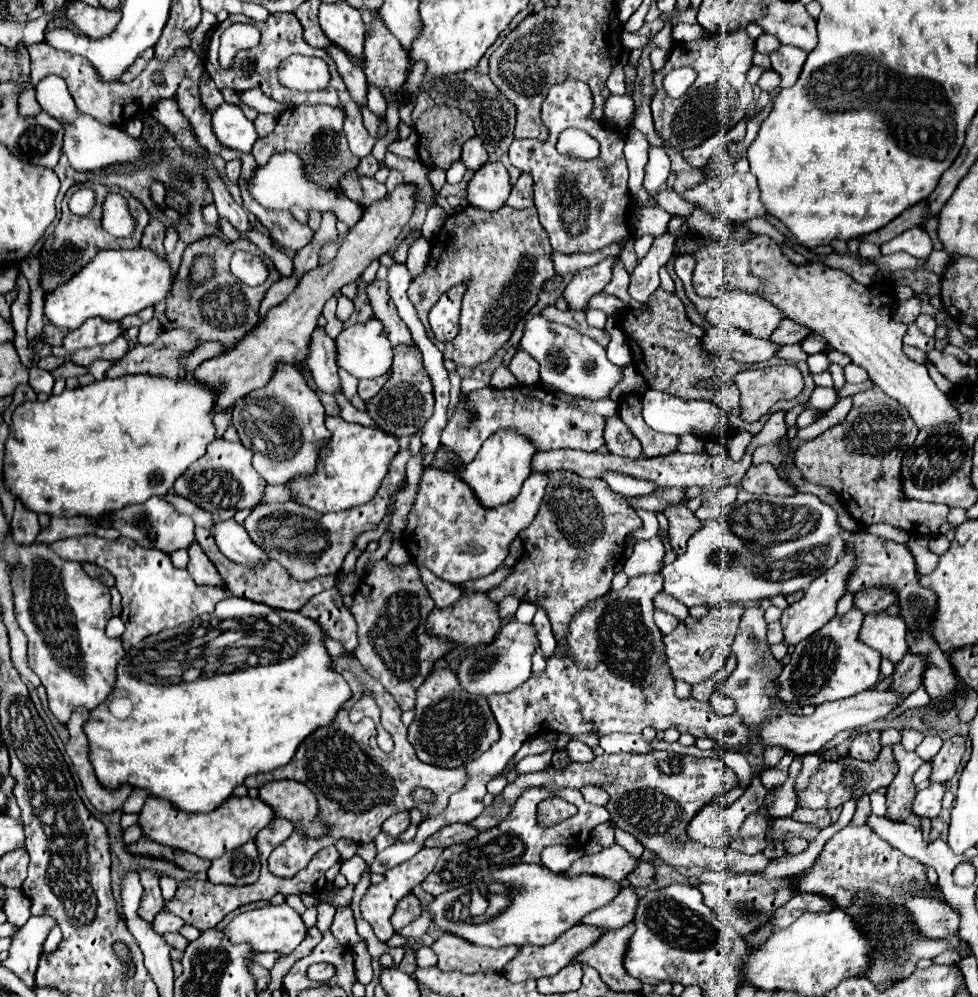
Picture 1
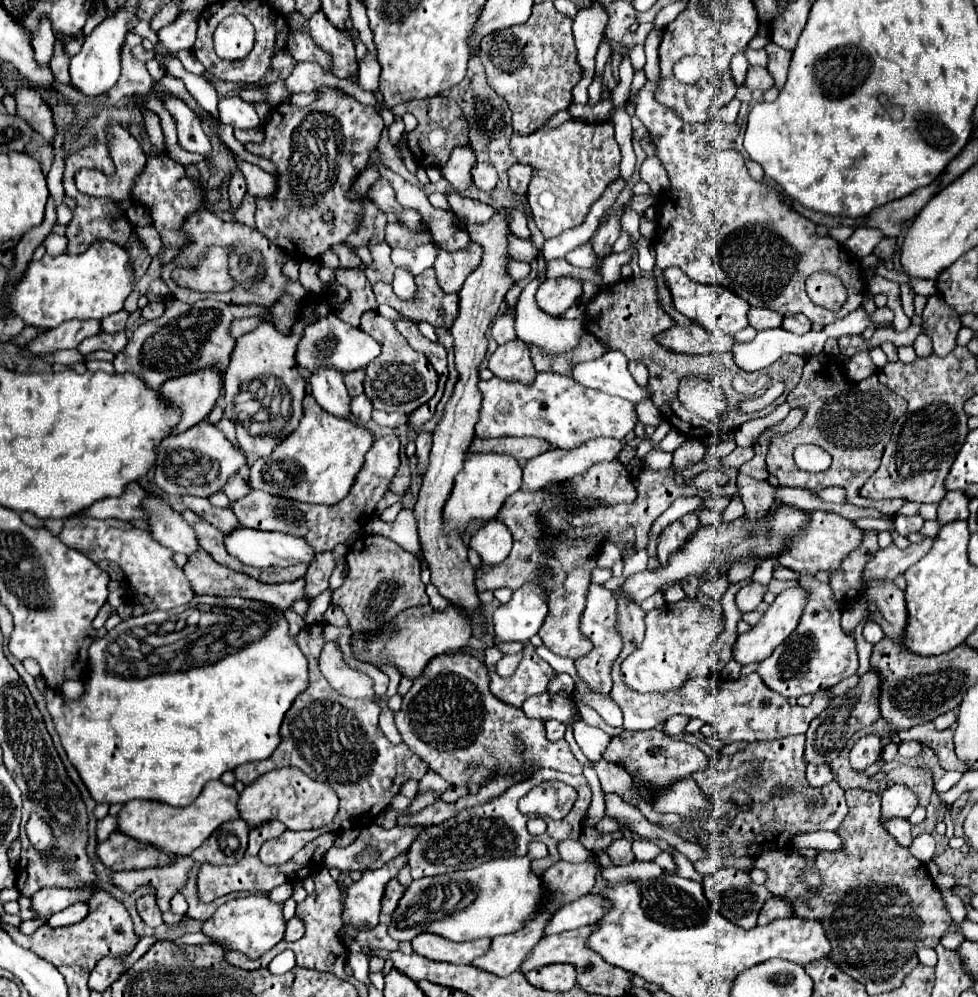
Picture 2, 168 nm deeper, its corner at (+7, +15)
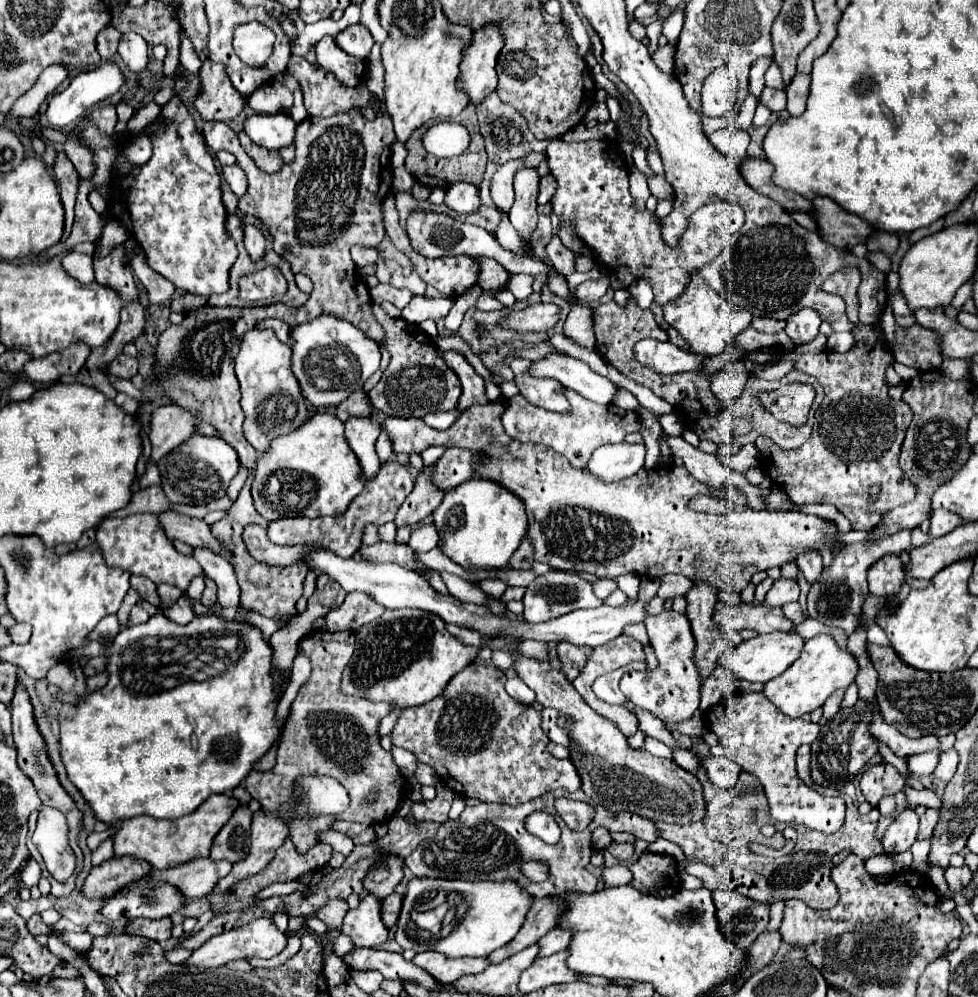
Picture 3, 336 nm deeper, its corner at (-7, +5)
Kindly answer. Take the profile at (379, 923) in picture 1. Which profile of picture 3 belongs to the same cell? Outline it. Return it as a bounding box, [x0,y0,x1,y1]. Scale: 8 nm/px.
[343,894,389,948]

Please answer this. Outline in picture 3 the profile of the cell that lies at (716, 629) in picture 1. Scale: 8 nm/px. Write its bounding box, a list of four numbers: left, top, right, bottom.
[621,610,703,730]

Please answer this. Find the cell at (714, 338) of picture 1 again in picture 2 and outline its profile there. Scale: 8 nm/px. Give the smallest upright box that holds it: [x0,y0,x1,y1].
[655,324,733,354]

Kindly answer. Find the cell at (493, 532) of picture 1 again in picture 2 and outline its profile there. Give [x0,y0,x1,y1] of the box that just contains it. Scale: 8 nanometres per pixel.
[523,438,623,490]

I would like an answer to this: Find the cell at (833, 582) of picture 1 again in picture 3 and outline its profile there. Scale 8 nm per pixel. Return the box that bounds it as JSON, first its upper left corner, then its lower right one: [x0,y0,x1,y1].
[721,630,805,682]

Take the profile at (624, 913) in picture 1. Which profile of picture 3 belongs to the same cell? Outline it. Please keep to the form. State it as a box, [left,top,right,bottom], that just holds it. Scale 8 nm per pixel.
[537,928,571,956]

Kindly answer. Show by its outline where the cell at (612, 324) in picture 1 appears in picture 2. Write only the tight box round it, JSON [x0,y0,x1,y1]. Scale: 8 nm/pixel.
[571,350,649,404]

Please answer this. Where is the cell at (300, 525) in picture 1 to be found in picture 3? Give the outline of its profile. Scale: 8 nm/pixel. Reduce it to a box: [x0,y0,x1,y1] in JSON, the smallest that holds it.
[267,462,413,558]

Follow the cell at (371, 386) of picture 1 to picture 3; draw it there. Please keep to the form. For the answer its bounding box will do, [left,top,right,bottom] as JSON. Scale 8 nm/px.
[335,388,373,422]

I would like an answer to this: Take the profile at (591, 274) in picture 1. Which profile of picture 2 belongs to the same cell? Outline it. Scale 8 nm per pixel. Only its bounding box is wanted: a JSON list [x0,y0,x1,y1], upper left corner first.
[535,276,583,316]

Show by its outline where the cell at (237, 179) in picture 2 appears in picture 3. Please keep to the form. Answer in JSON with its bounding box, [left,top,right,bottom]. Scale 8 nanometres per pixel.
[245,224,265,260]

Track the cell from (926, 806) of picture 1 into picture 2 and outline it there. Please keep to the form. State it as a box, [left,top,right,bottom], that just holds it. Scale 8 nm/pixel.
[881,784,917,824]

